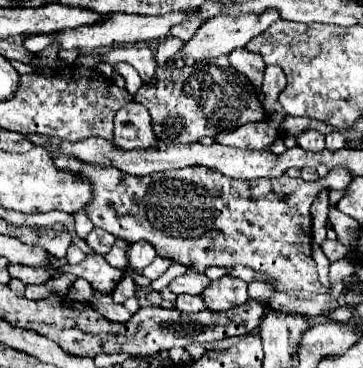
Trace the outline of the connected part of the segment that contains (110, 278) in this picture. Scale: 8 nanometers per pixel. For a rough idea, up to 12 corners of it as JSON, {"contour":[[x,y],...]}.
{"contour":[[99,254],[67,266],[65,272],[85,278],[111,294],[123,270],[115,270]]}

